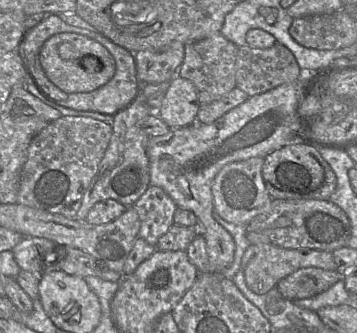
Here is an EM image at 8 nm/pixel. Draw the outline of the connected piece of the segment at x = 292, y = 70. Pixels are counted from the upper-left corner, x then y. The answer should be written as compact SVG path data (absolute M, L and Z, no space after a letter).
M276 42L269 48L253 48L249 45L238 47L235 63L236 88L244 91L248 97L268 92L286 83L296 83L300 78L299 67L293 53Z

